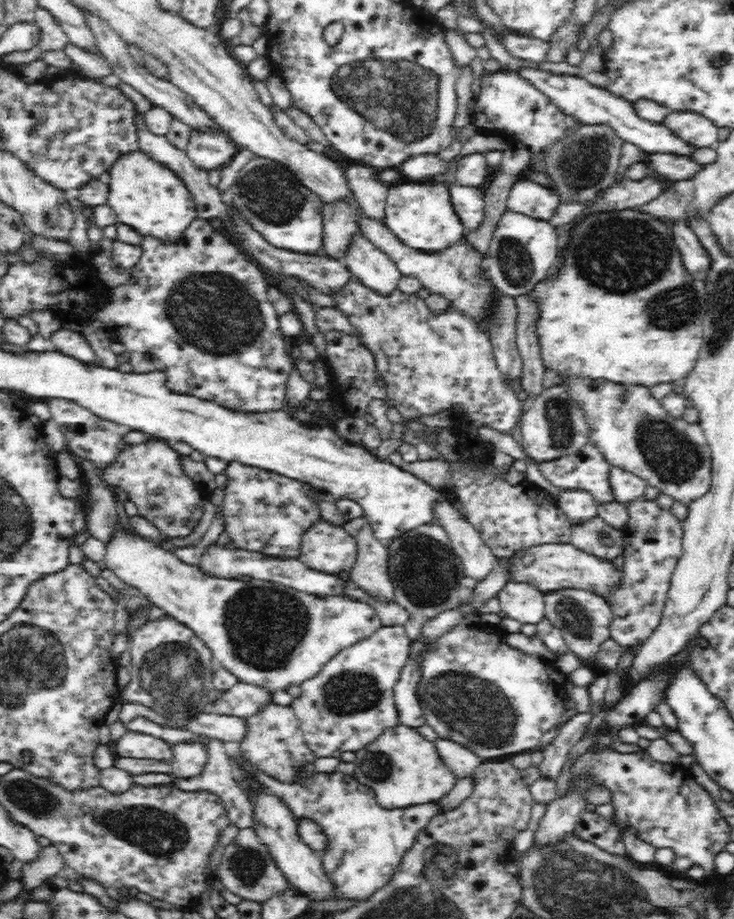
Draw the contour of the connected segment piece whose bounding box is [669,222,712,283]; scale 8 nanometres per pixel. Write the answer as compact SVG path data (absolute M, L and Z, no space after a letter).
M687 222L670 224L670 229L674 233L674 242L680 249L682 262L691 274L691 277L707 282L712 268L712 255L710 251L702 245L696 233L690 228Z

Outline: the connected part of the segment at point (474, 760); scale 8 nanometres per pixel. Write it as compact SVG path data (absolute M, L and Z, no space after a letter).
M438 737L435 740L440 758L447 768L457 777L464 779L477 771L478 765L485 760L472 752L466 745Z

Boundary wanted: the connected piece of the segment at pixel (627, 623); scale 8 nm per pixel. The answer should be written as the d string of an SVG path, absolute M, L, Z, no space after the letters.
M644 497L631 500L625 506L628 524L621 530L625 574L621 586L607 601L613 612L609 637L621 648L622 654L638 654L642 644L660 624L671 577L683 553L683 522L670 509L664 510L656 501L647 501Z

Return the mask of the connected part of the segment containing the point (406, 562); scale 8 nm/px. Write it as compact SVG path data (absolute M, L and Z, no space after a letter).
M430 523L406 531L388 543L388 552L395 602L410 611L410 620L403 627L407 638L413 642L419 637L422 623L428 617L454 608L461 601L459 583L465 575L446 529L439 524Z

